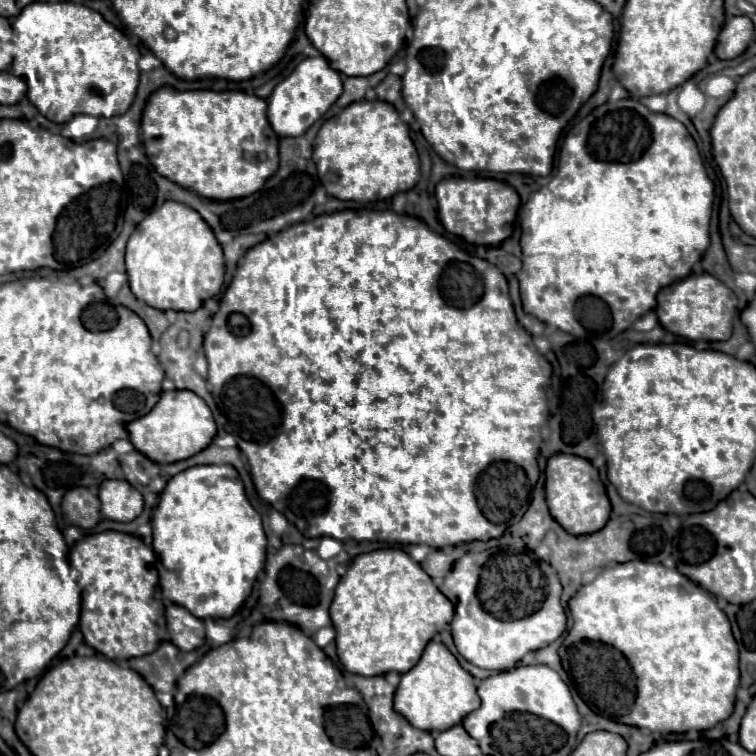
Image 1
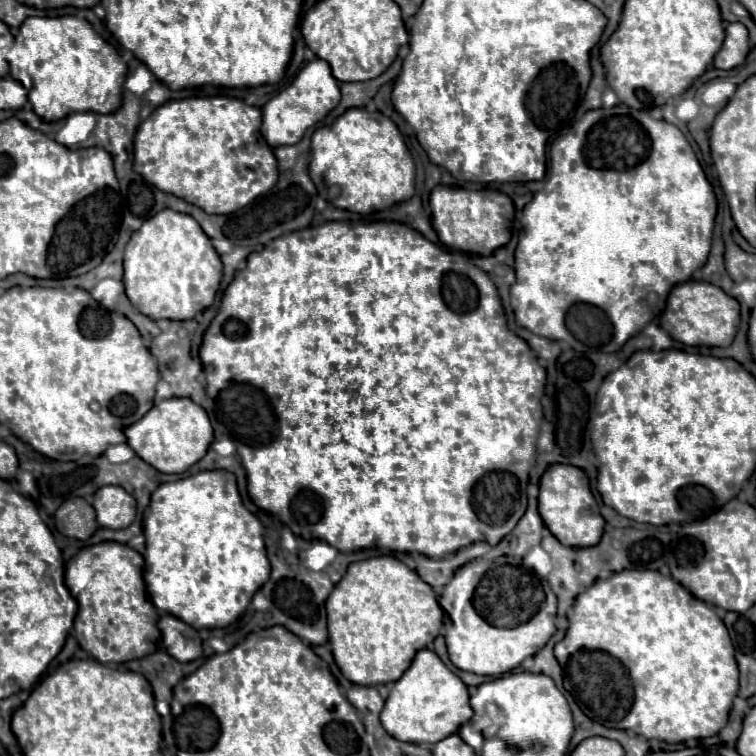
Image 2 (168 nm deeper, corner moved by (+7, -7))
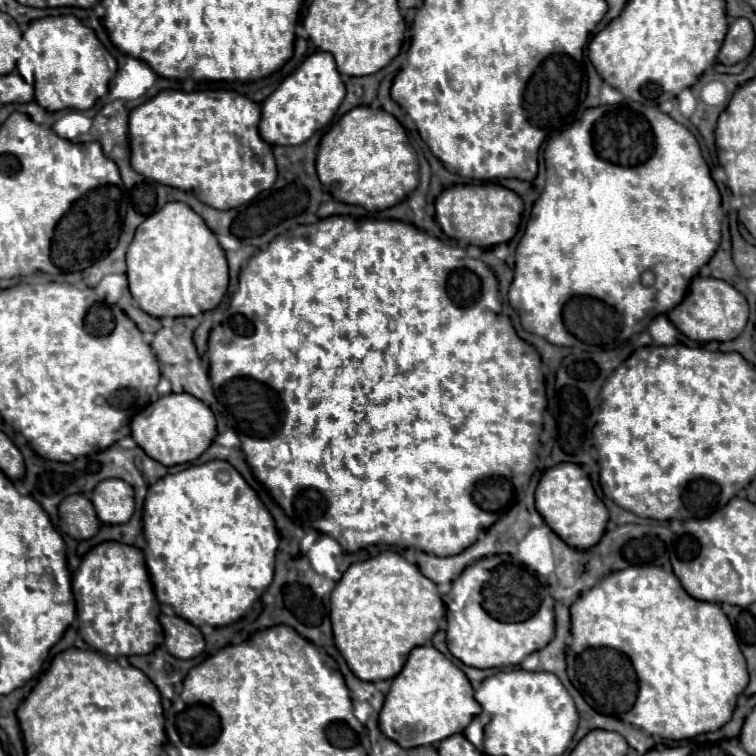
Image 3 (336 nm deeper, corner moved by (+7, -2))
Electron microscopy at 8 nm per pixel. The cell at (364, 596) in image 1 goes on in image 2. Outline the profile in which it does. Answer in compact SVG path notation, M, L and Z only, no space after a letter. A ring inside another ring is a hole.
M371 557L359 563L351 563L343 579L335 585L327 599L327 627L335 663L341 673L359 685L379 685L397 681L419 649L425 649L443 625L443 609L437 603L433 589L405 563L395 557Z

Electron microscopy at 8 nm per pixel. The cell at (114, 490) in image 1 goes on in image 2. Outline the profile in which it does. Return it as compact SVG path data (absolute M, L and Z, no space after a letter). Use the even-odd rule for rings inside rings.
M117 485L97 489L93 507L97 511L97 523L107 529L125 529L135 519L135 499Z

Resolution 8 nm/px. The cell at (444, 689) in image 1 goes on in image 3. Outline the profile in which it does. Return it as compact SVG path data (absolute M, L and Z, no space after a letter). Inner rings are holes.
M417 646L411 650L403 670L393 678L379 714L379 728L399 746L413 748L441 742L451 734L463 732L479 710L481 706L473 698L467 676L437 648Z

